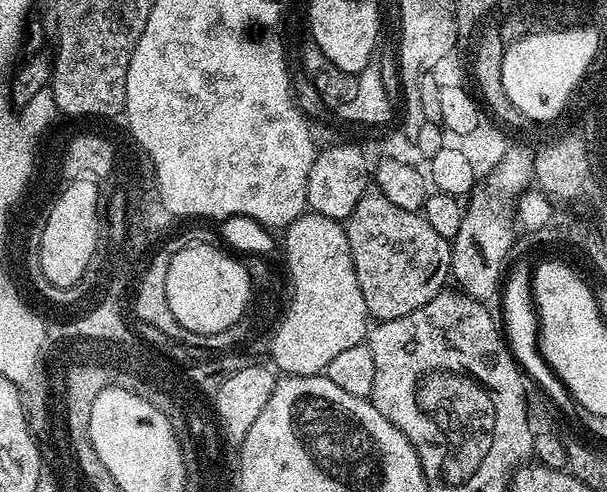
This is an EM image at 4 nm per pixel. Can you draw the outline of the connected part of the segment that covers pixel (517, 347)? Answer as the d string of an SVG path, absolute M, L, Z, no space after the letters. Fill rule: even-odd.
M516 260L511 263L500 290L500 301L502 300L502 316L500 312L500 320L507 347L519 367L522 368L523 373L544 390L545 394L560 408L562 413L568 416L574 412L576 414L578 408L573 396L558 375L551 370L550 364L543 358L538 347L538 318L533 303L533 263L530 264L526 260Z

